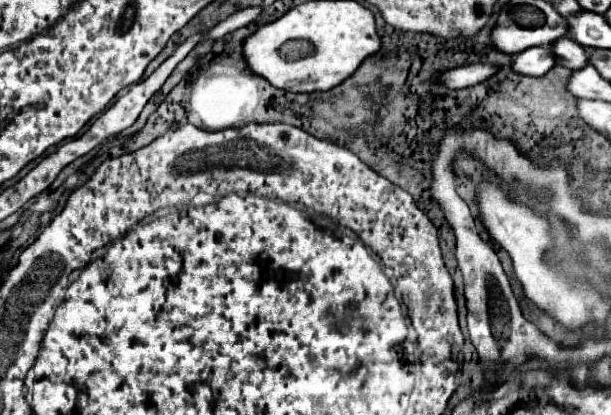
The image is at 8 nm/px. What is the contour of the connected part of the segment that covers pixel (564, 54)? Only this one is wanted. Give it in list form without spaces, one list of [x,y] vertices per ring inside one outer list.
[[[568,37],[556,39],[550,45],[550,49],[554,51],[554,55],[558,55],[558,65],[562,65],[562,67],[578,69],[578,67],[584,67],[588,63],[588,57],[584,55],[584,47]]]

